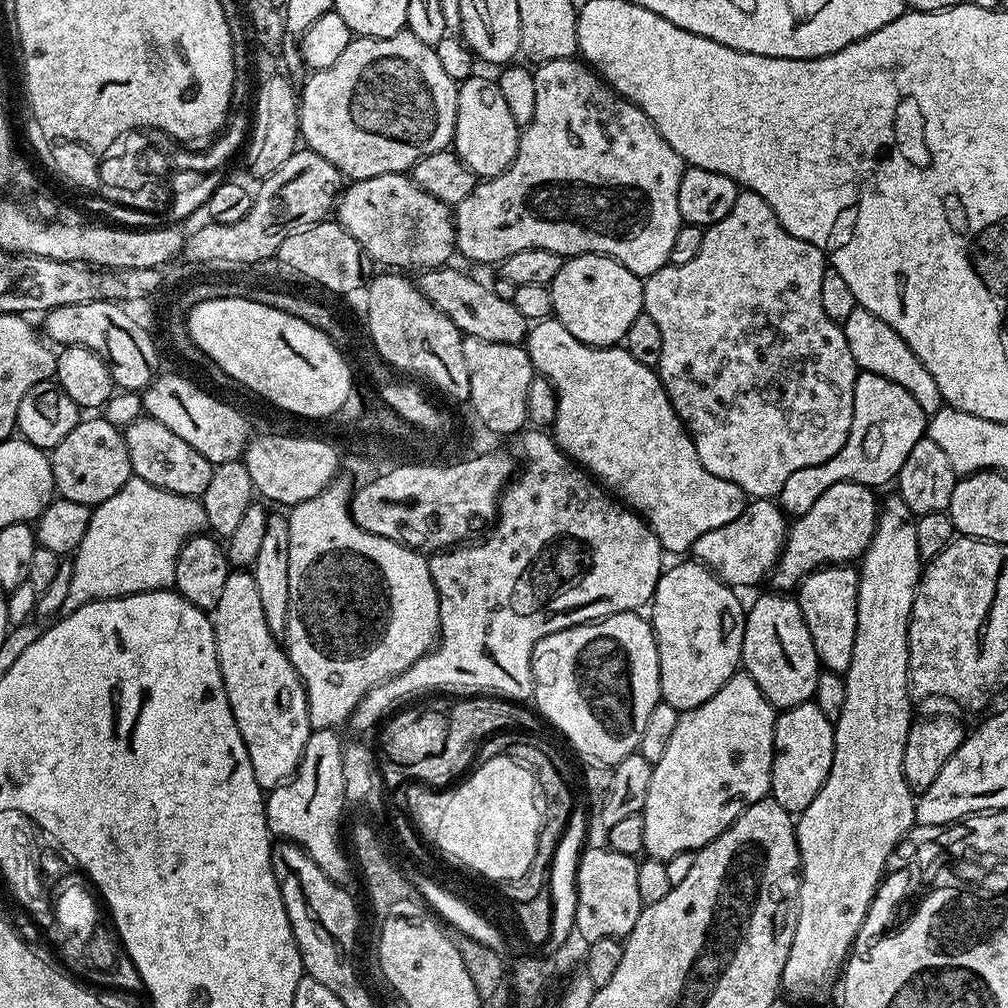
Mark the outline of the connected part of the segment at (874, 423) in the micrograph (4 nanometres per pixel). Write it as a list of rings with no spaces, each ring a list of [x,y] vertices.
[[[860,372],[854,382],[854,414],[850,422],[850,434],[842,450],[838,450],[838,454],[834,454],[834,458],[830,458],[825,464],[810,466],[806,470],[794,470],[794,474],[786,478],[786,483],[780,491],[778,497],[780,509],[784,511],[785,517],[799,518],[802,514],[806,514],[806,510],[810,510],[810,506],[814,506],[814,502],[818,502],[820,495],[830,486],[841,484],[844,480],[865,484],[873,490],[879,489],[879,484],[891,485],[900,472],[902,462],[906,462],[906,454],[914,450],[914,442],[925,439],[925,436],[926,417],[922,406],[918,406],[918,402],[914,402],[914,398],[910,398],[910,394],[906,394],[906,390],[898,386],[898,382],[882,378],[882,374]]]

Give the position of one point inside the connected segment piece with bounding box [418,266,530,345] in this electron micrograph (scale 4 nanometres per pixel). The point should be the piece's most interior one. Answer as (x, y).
(476, 311)

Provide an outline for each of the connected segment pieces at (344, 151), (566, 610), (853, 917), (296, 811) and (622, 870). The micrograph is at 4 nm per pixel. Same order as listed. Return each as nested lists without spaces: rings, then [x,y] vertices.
[[[410,31],[390,38],[356,36],[334,66],[311,73],[299,89],[300,135],[303,143],[335,166],[349,181],[391,172],[407,173],[426,154],[443,152],[452,143],[456,125],[457,81],[442,70],[433,45],[418,42]]]
[[[524,430],[519,433],[518,439],[520,439],[520,456],[524,459],[524,469],[519,469],[518,475],[509,483],[508,487],[504,489],[500,494],[500,503],[498,505],[498,515],[491,525],[492,533],[489,534],[488,537],[485,538],[481,544],[472,544],[473,542],[464,542],[459,546],[448,546],[448,548],[443,552],[443,550],[437,550],[431,555],[427,557],[428,569],[430,570],[430,578],[434,582],[434,586],[436,587],[436,593],[438,594],[438,602],[440,603],[440,631],[438,633],[438,643],[431,650],[427,652],[422,658],[418,658],[418,662],[414,662],[410,667],[406,670],[402,670],[399,672],[397,676],[391,676],[389,680],[384,680],[378,686],[374,686],[368,691],[363,698],[358,702],[358,706],[356,709],[352,711],[350,717],[350,724],[353,724],[354,727],[357,728],[358,731],[364,732],[367,728],[372,728],[376,723],[379,725],[381,721],[385,718],[391,717],[393,713],[397,710],[411,705],[413,702],[419,701],[421,698],[428,698],[431,692],[445,692],[446,695],[452,696],[451,698],[468,698],[473,694],[491,694],[496,698],[503,698],[505,700],[511,700],[513,702],[524,702],[533,695],[534,692],[534,681],[532,679],[532,651],[534,650],[534,646],[538,646],[538,642],[542,638],[546,638],[550,634],[554,634],[558,630],[566,630],[567,628],[573,628],[574,626],[578,626],[579,624],[591,624],[594,620],[601,620],[602,618],[606,618],[610,614],[618,614],[619,612],[635,612],[637,610],[643,609],[644,607],[651,601],[652,596],[656,593],[656,587],[658,586],[658,582],[660,581],[660,574],[662,571],[662,563],[660,564],[660,556],[662,557],[662,549],[660,543],[658,542],[658,538],[654,534],[654,530],[649,526],[648,523],[644,521],[643,516],[636,515],[635,512],[632,511],[631,508],[625,506],[621,501],[617,500],[615,496],[609,494],[585,469],[581,468],[576,461],[572,460],[567,456],[565,452],[561,450],[556,444],[555,439],[547,431],[544,430]]]
[[[892,494],[892,496],[886,497],[885,500],[883,497],[876,518],[876,533],[872,535],[872,540],[868,543],[868,548],[859,561],[858,571],[860,573],[860,593],[858,594],[858,626],[854,634],[854,658],[850,662],[850,666],[844,676],[846,706],[842,706],[842,714],[834,722],[836,729],[834,762],[830,766],[830,774],[826,778],[822,790],[818,790],[818,798],[814,798],[814,802],[810,802],[810,806],[806,806],[806,810],[799,813],[798,819],[795,821],[796,841],[798,842],[798,850],[800,851],[800,890],[798,893],[800,909],[798,909],[797,912],[795,909],[794,912],[792,945],[790,946],[790,954],[786,958],[786,966],[782,970],[780,983],[783,991],[785,993],[788,991],[796,1000],[818,1000],[827,994],[827,984],[832,984],[835,980],[837,983],[838,977],[841,975],[842,969],[847,961],[848,954],[852,951],[852,944],[856,940],[858,930],[870,910],[876,888],[889,871],[890,865],[888,865],[888,859],[891,858],[892,851],[894,851],[896,847],[896,851],[901,847],[902,841],[911,833],[916,824],[916,801],[914,799],[914,793],[908,788],[906,778],[903,776],[903,748],[906,746],[908,729],[914,721],[914,715],[912,715],[912,700],[908,697],[908,688],[910,692],[908,624],[912,620],[912,607],[916,601],[916,590],[920,586],[922,561],[920,559],[920,551],[918,550],[918,542],[916,541],[916,525],[910,519],[906,502],[899,494]]]
[[[318,728],[308,736],[296,775],[267,793],[264,813],[273,837],[297,844],[328,876],[329,880],[347,881],[348,860],[340,849],[336,831],[344,812],[344,749],[331,728]]]
[[[607,846],[585,847],[577,862],[577,914],[575,935],[592,944],[599,939],[623,941],[638,923],[638,914],[645,904],[638,898],[637,857],[618,854]]]

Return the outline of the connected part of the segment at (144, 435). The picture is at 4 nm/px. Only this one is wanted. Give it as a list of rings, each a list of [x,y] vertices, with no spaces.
[[[141,414],[122,431],[126,454],[130,454],[130,466],[135,479],[150,482],[150,486],[158,486],[179,496],[203,497],[214,465],[202,458],[202,454],[198,454],[198,450],[194,450],[190,442],[178,438],[178,434],[172,433],[168,427],[162,426],[162,422],[147,414]]]

